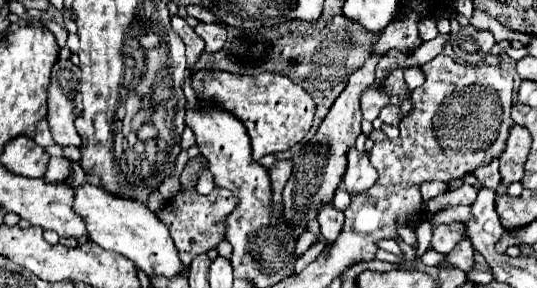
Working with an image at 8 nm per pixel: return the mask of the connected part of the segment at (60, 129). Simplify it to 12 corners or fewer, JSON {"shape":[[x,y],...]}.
{"shape":[[52,68],[48,124],[58,146],[82,146],[80,70]]}

